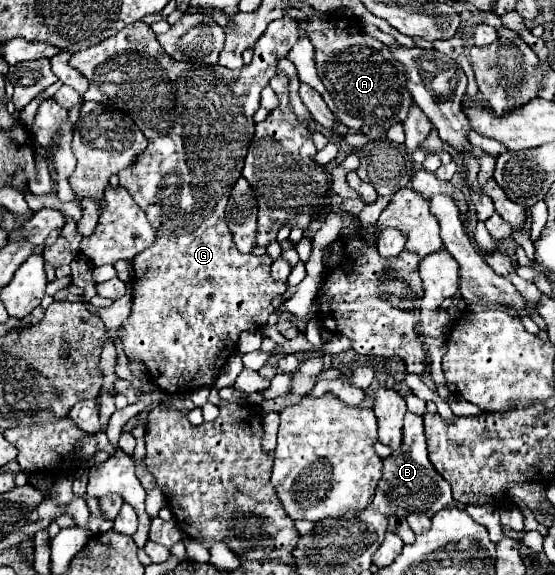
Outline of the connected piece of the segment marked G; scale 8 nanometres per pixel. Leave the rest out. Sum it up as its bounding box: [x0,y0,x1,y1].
[71,18,299,394]

